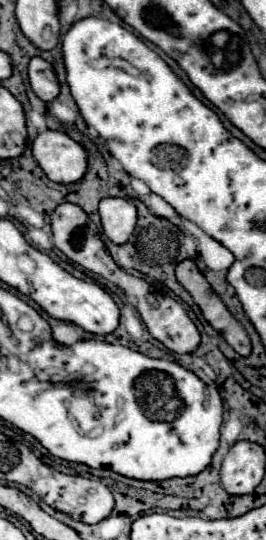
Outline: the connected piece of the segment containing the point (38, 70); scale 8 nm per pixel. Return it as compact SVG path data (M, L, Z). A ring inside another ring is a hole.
M33 57L29 61L29 85L35 95L45 103L53 101L59 95L59 83L53 73L53 67L41 57Z

